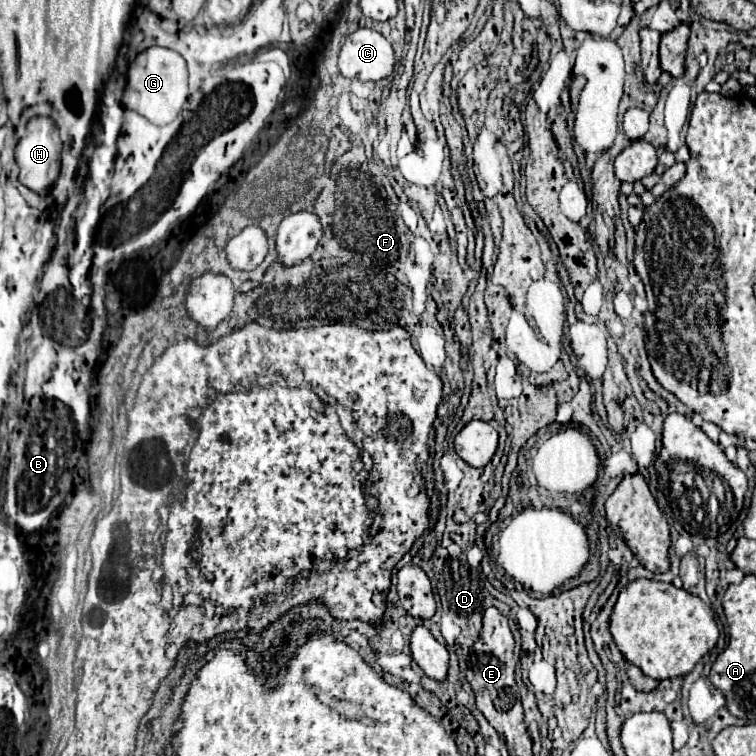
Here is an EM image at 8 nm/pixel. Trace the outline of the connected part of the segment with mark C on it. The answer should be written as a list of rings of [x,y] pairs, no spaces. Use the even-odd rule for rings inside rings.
[[[362,27],[350,33],[340,49],[338,67],[344,77],[380,81],[394,71],[394,51],[384,35]]]

